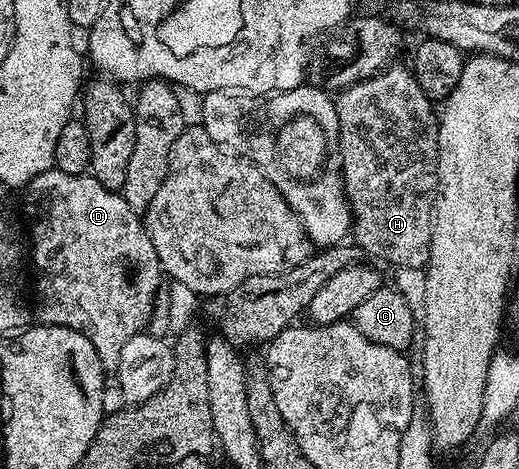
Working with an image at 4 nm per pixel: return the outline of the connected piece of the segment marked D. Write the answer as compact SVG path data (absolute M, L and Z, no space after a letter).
M57 168L48 172L40 172L40 176L36 176L30 181L29 186L25 187L24 194L26 194L26 210L30 213L31 218L30 238L34 241L34 270L38 273L34 278L34 286L38 289L37 321L44 326L63 326L80 332L90 341L92 348L96 348L103 363L117 363L124 344L128 344L128 340L132 340L132 336L143 333L147 329L146 321L149 320L150 309L154 306L154 289L161 282L164 282L164 271L158 265L156 248L144 229L144 222L139 211L133 210L122 199L119 191L104 188L104 184L100 184L89 173L69 174L68 172L60 172Z

